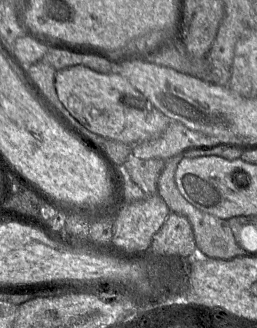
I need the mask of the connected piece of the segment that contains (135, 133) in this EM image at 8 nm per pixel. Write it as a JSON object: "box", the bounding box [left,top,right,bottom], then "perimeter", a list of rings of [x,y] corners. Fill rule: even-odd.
{"box":[55,66,171,145],"perimeter":[[[72,66],[57,71],[55,90],[65,109],[89,131],[128,145],[159,136],[171,122],[116,70],[101,74],[84,66]]]}

